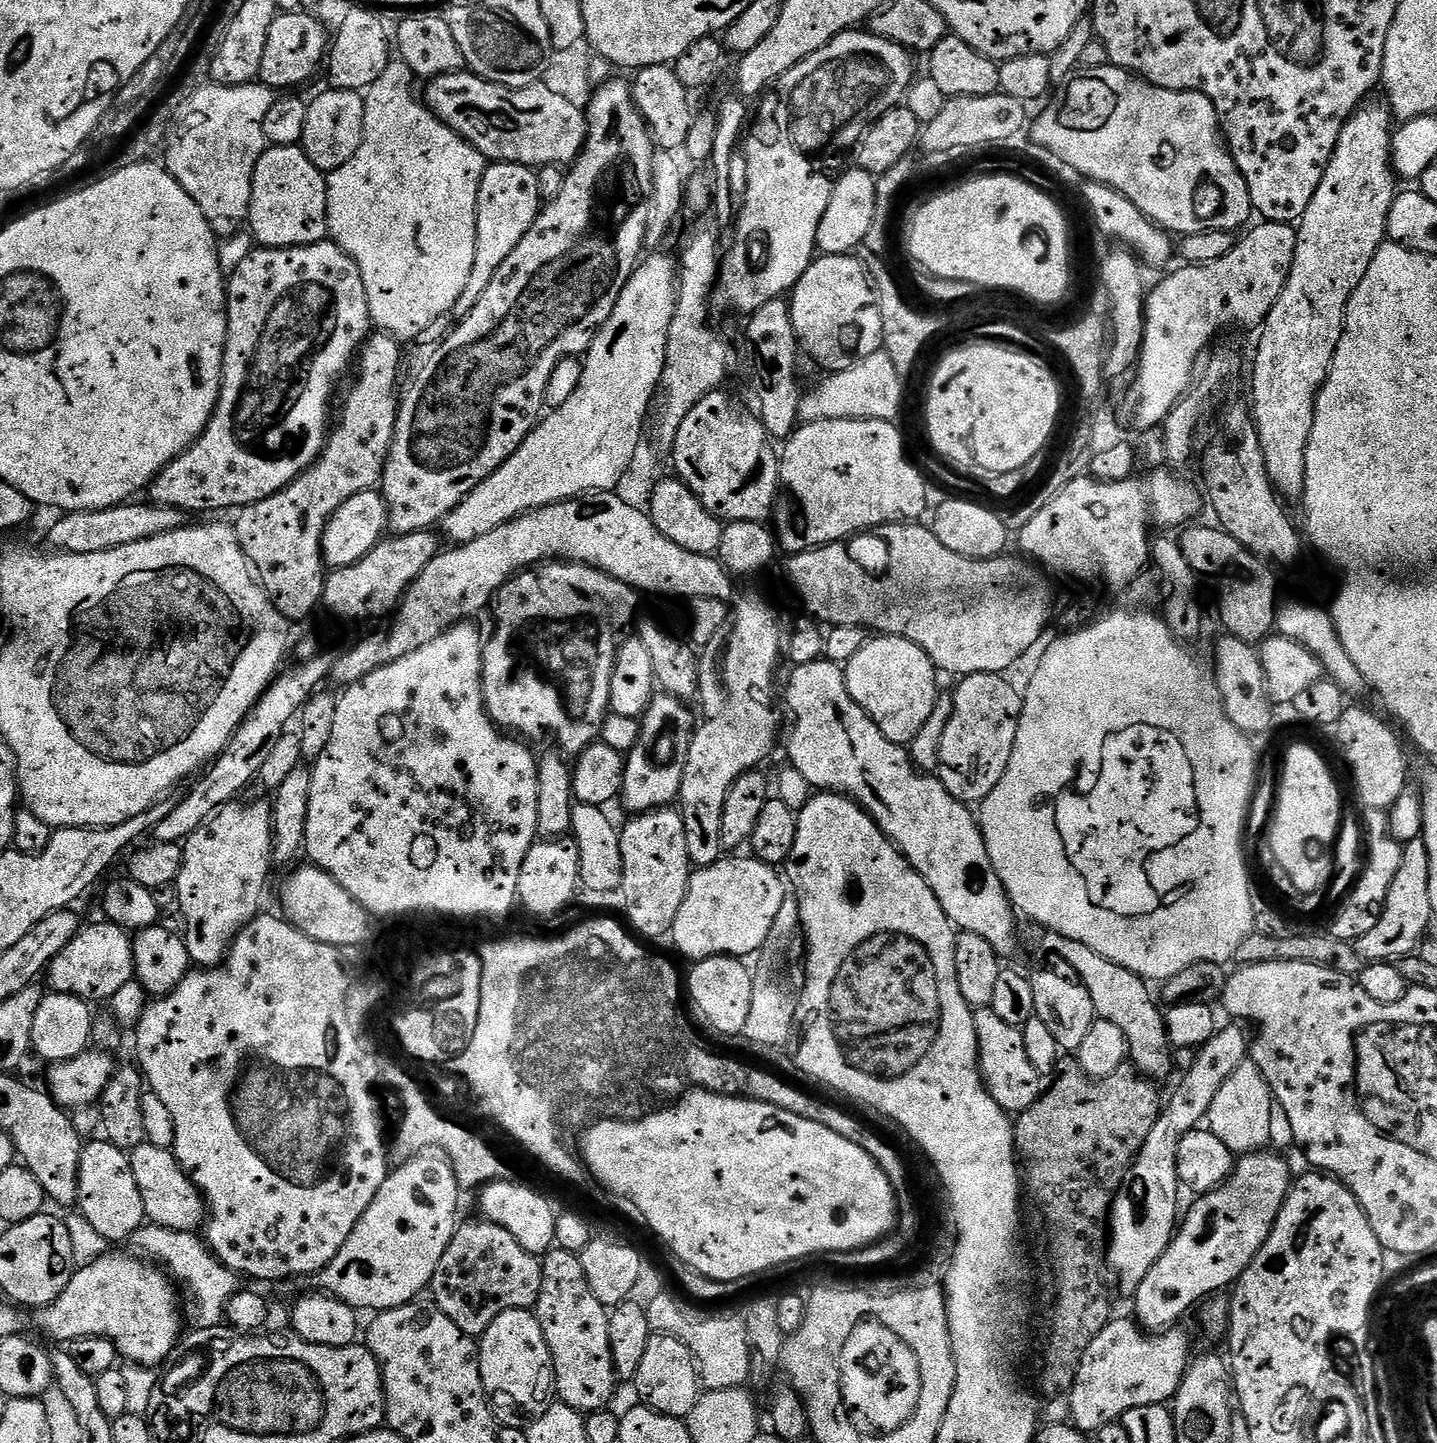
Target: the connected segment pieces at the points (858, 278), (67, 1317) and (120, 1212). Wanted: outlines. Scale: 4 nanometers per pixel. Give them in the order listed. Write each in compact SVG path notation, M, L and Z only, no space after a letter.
M821 255L819 258L813 259L812 265L806 270L806 274L798 281L790 294L791 318L794 322L796 339L800 343L801 351L811 358L822 368L823 371L833 373L841 372L844 369L849 369L850 366L856 364L864 357L869 357L870 354L878 352L883 347L883 320L879 306L879 299L873 286L871 277L868 274L867 267L858 261L855 255L847 256L826 256Z
M109 1250L97 1260L77 1267L60 1297L44 1308L35 1309L37 1326L46 1335L65 1342L83 1336L105 1336L114 1342L125 1361L128 1359L128 1362L136 1366L157 1366L156 1364L162 1363L175 1350L176 1343L180 1340L180 1296L176 1293L177 1285L173 1277L163 1267L144 1260Z
M107 1138L99 1139L93 1139L84 1145L84 1154L80 1163L78 1212L86 1218L86 1222L90 1222L90 1226L94 1226L94 1230L98 1230L98 1234L102 1234L104 1240L115 1242L115 1240L124 1240L127 1236L129 1239L135 1237L136 1233L146 1224L142 1194L138 1194L138 1182L134 1182L134 1170L129 1153L123 1148L114 1146Z

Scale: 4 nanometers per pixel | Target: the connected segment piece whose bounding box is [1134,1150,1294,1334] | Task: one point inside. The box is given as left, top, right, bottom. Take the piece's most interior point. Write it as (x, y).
(1214, 1242)

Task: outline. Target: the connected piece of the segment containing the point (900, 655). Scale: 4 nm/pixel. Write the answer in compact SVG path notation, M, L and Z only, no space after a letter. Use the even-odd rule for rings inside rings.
M887 634L870 639L854 653L844 668L844 681L854 702L858 702L858 706L862 706L862 710L866 710L870 718L874 718L874 722L882 730L882 734L890 738L890 742L905 746L911 745L912 739L918 734L918 730L922 730L922 726L926 726L926 718L930 718L934 710L938 695L936 676L938 677L938 669L922 646L910 642L905 636Z

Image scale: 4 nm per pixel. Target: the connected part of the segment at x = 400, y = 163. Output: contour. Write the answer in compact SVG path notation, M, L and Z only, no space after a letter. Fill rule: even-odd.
M399 58L389 60L386 70L382 70L382 78L367 89L364 96L366 106L366 122L362 134L362 146L354 153L354 158L346 162L346 166L338 166L338 170L327 173L328 189L326 190L326 214L328 215L328 236L358 266L362 274L362 282L366 286L366 298L370 302L370 314L373 325L387 335L396 337L401 342L420 336L439 316L451 313L455 309L458 298L462 298L462 290L466 290L466 282L470 278L470 270L474 270L474 242L476 241L476 207L478 206L478 190L484 177L486 161L483 154L472 145L467 144L450 126L446 126L428 107L427 103L412 89L414 77L410 66L406 66Z

